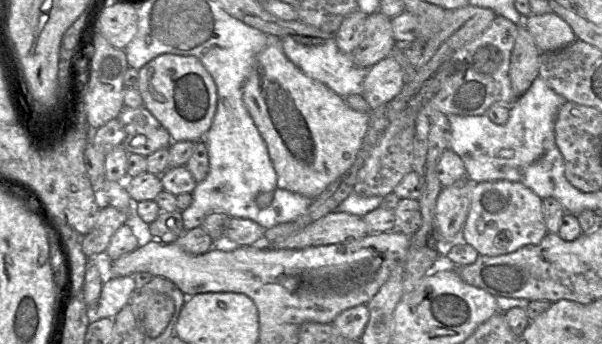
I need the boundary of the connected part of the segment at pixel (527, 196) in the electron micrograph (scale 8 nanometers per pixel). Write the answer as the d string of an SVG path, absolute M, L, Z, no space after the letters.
M484 181L472 184L471 203L460 240L474 247L480 255L499 256L523 246L536 245L548 234L542 199L519 182Z

